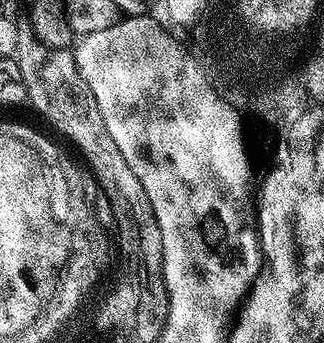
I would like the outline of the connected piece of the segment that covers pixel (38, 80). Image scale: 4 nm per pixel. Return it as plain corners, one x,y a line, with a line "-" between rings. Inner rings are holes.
23,31
19,34
17,60
29,105
83,152
84,159
95,172
94,180
100,181
98,184
102,192
111,193
111,213
115,216
118,240
121,242
125,237
135,237
135,225
139,225
139,233
143,233
143,229
147,229
147,233
155,233
157,223
153,207
149,203
149,195
145,195
145,187
141,187
137,175
133,175
133,170
129,168
129,163
125,163
121,151
117,151
117,143
113,143
109,131
105,131
105,119
101,119
101,111
97,111
94,99
83,84
72,50
67,47
48,48
34,32

